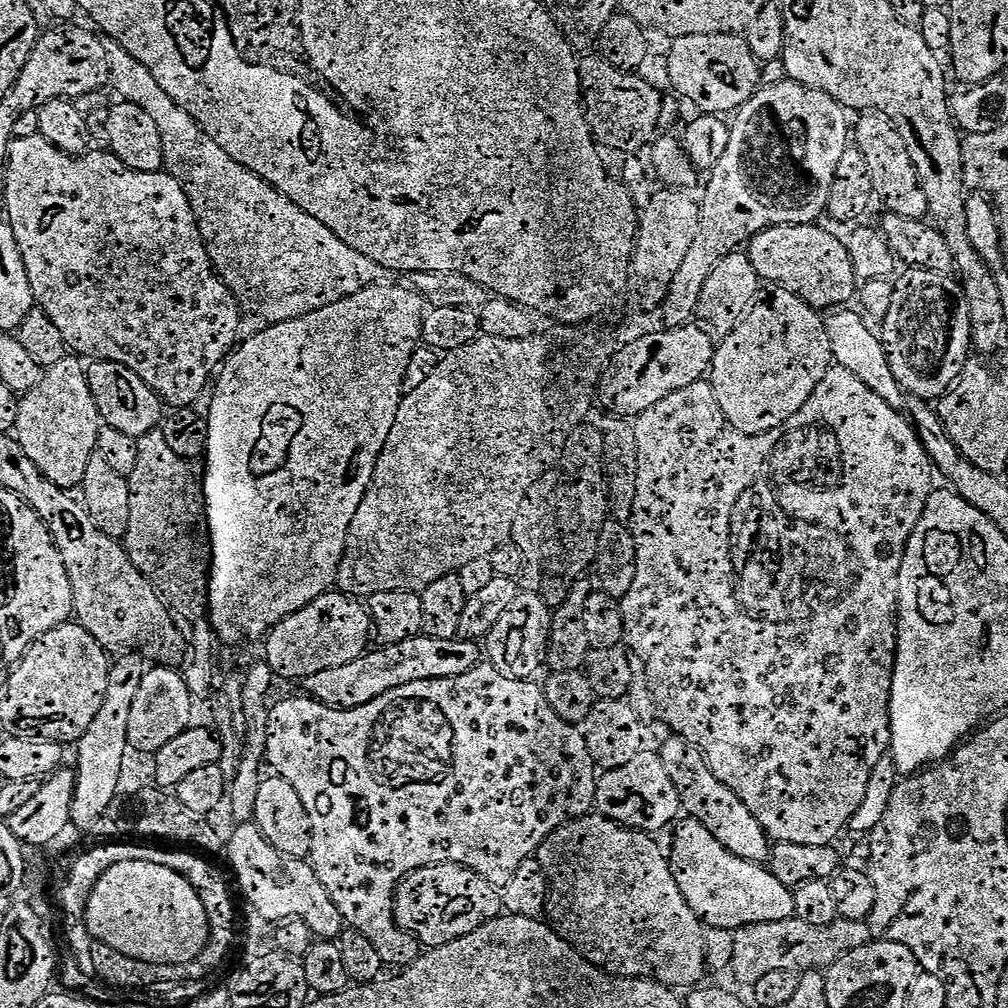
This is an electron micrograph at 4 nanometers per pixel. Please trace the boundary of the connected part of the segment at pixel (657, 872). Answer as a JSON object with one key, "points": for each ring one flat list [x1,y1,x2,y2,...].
{"points":[[592,814,571,821,565,824,564,827,559,828,557,832,549,834,542,842,542,846,534,857,535,863,540,863,540,868,544,871,545,877,543,876,543,879,545,881,548,879,549,882,552,883,552,896,550,892,546,900,546,916,549,916,547,919,550,921,552,931,560,937,561,941,563,941,569,949,585,948,585,950,589,952,587,955,591,957,597,965,603,966,613,973,624,972,620,974,628,978,652,976,648,978,651,978,657,984,666,984,673,990,680,990,679,988,688,990,693,986,699,985,701,983,699,980,704,976,704,932,706,933,706,928,700,917,694,914,694,910,690,908,686,898,682,894,682,890,676,881,676,875,672,873,672,861,666,855,665,849,663,852,652,840,655,839,647,832,626,828,617,824,614,820,597,818]]}

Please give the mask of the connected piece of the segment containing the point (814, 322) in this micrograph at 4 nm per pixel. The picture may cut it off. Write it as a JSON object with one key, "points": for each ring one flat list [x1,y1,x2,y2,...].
{"points":[[772,282,769,288,768,285,761,287,752,307,737,322,736,329,721,339,724,341,716,344,710,383,716,390,722,414,726,414,728,421,739,432,757,436,758,433,782,426,782,422,794,418,794,414,806,406,810,394,818,390,818,382,826,378,828,369,834,364,832,336,828,332,825,317,820,316,823,315,791,287]]}

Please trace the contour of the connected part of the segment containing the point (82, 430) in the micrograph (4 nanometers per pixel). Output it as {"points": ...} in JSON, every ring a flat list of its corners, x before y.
{"points":[[75,354,65,356,62,362,58,362,58,366,47,369,38,386,34,386,34,390,23,393,19,397,19,402,14,440,22,450,26,450,26,458,30,458,30,462,34,462,34,466,38,466,38,470,50,482,61,486,83,485,86,466,90,466,93,455,97,451,102,427,98,402,88,381,88,368,85,361]]}

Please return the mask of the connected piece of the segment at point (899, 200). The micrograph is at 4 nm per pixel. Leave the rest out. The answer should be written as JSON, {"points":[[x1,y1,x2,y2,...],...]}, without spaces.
{"points":[[864,110,859,113,859,116,860,121,857,124,855,121,854,124,854,140,866,154,866,160,870,162,870,174,875,195,879,199,881,196,899,215,905,215,911,219,927,217,929,210,926,190,920,181,916,163,912,161,909,137,882,112]]}

